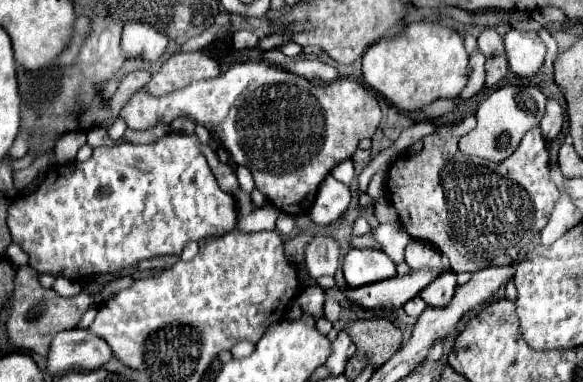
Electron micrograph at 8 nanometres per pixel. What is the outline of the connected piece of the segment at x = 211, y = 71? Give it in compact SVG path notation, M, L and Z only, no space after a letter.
M202 51L176 53L164 63L164 67L156 75L152 75L146 89L152 95L168 95L174 93L176 89L188 87L194 81L216 75L220 75L218 63L208 55L204 55Z

